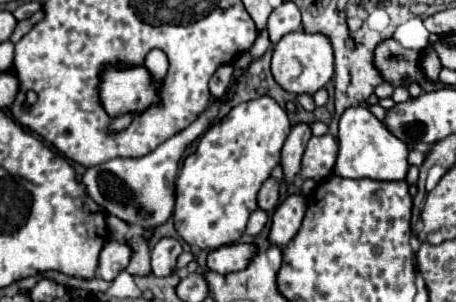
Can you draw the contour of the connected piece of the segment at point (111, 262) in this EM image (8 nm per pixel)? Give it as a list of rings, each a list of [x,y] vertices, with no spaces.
[[[109,240],[105,244],[105,248],[101,250],[99,256],[99,268],[97,268],[97,276],[111,282],[117,278],[117,274],[121,270],[127,268],[131,256],[133,256],[135,248],[129,242],[117,242],[117,240]]]

